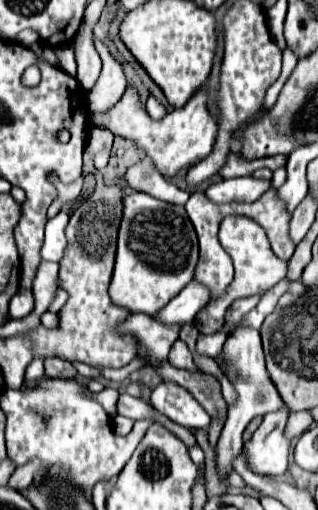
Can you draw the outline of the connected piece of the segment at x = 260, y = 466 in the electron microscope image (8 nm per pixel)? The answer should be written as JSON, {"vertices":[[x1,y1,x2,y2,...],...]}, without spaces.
{"vertices":[[284,410,264,416,252,440,244,444,250,470,262,476,282,476,288,470,290,440,286,438,286,422,288,414]]}

